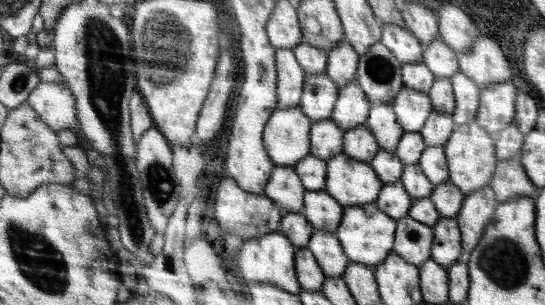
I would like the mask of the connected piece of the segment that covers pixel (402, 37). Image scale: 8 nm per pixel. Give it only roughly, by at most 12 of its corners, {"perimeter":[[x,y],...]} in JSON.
{"perimeter":[[381,23],[383,43],[403,65],[423,63],[424,46],[407,28]]}

